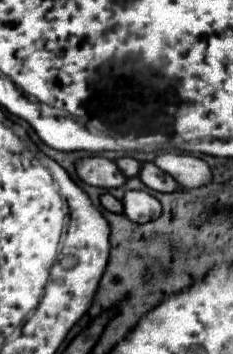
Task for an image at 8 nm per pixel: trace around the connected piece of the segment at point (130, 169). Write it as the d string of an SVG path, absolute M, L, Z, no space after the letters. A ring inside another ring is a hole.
M119 158L119 160L115 160L115 164L121 168L121 172L123 172L127 178L137 176L137 174L139 174L139 168L141 168L141 164L139 164L137 160L133 160L133 158Z

